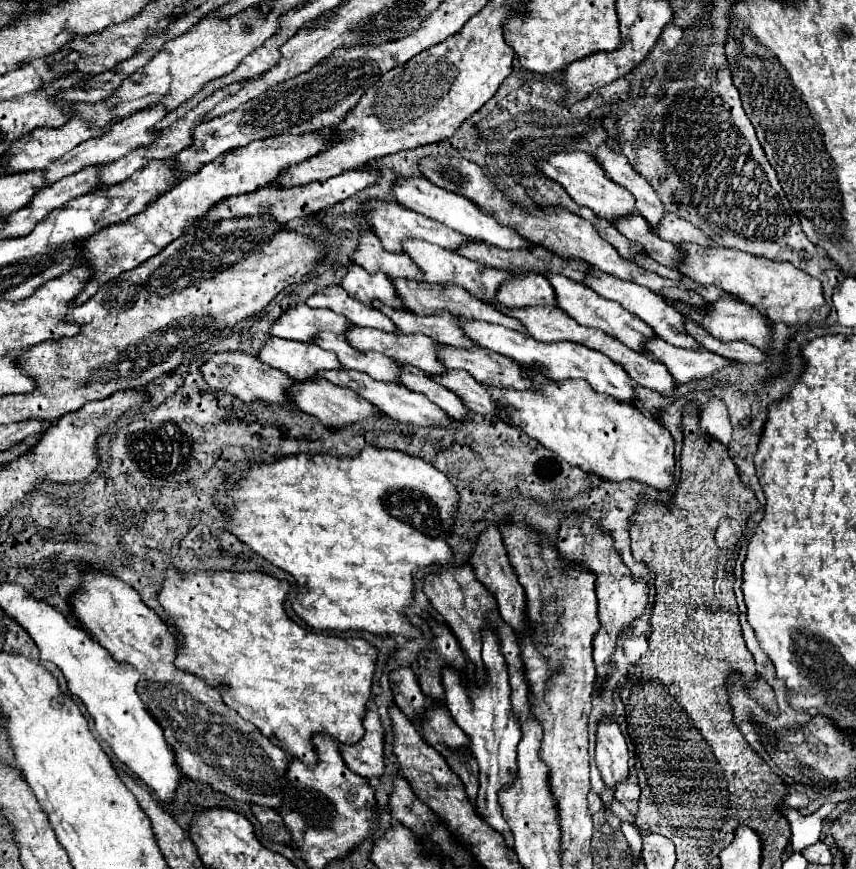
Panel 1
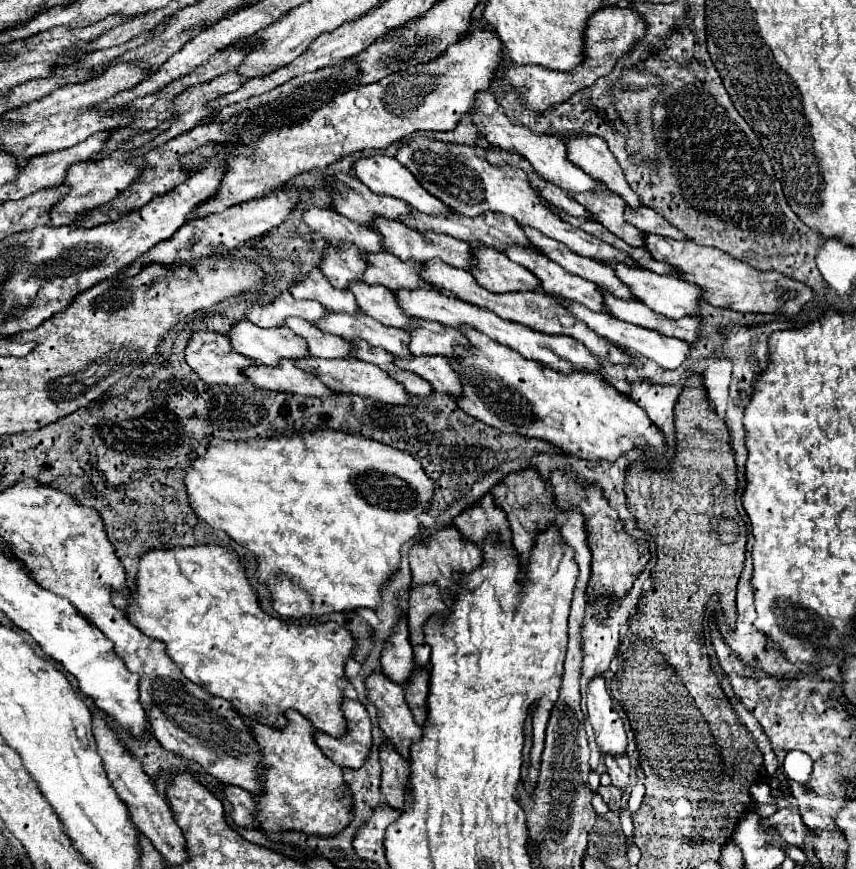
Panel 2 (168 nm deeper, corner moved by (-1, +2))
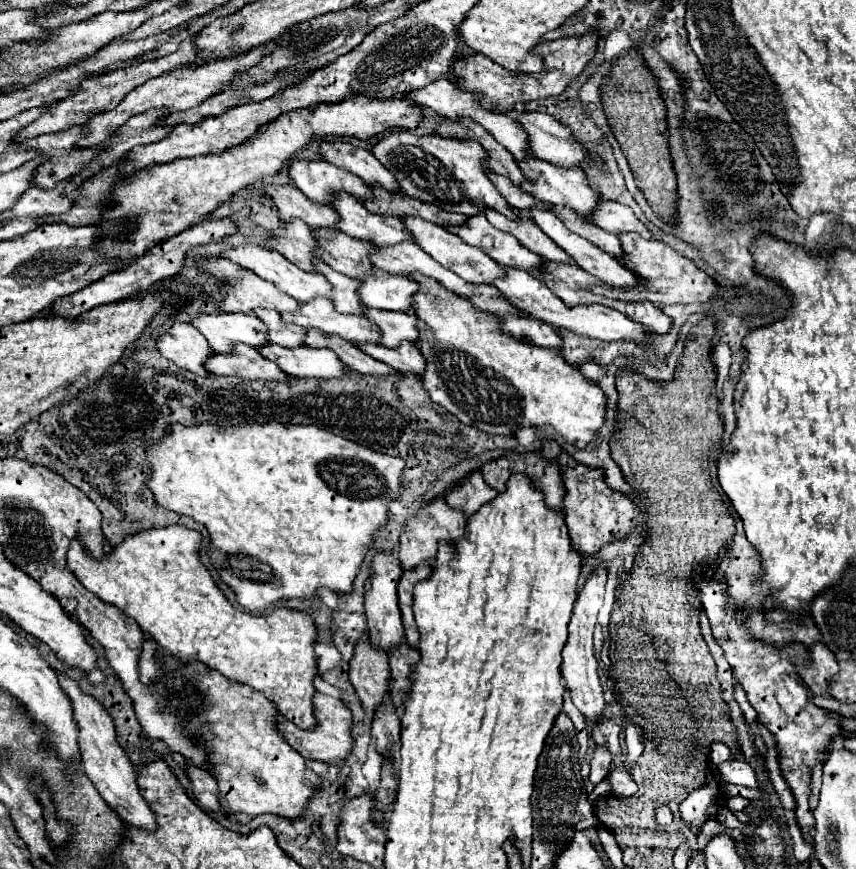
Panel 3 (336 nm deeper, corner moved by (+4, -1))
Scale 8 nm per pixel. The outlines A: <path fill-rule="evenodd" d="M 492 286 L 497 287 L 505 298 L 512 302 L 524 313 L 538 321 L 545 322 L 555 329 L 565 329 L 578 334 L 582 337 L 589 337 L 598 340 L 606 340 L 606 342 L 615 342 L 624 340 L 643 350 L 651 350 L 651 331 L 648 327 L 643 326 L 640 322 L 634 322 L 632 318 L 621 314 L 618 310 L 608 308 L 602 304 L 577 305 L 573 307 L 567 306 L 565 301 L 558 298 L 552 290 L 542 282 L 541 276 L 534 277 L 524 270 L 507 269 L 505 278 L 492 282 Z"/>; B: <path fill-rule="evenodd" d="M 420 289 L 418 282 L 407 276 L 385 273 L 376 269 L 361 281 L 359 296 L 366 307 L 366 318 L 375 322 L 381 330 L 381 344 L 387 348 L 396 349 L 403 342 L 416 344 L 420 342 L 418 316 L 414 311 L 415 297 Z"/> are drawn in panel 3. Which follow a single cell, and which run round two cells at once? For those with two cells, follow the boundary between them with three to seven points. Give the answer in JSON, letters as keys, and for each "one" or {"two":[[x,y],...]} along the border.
{"A":"one","B":{"two":[[366,309],[379,308],[391,311],[413,311]]}}

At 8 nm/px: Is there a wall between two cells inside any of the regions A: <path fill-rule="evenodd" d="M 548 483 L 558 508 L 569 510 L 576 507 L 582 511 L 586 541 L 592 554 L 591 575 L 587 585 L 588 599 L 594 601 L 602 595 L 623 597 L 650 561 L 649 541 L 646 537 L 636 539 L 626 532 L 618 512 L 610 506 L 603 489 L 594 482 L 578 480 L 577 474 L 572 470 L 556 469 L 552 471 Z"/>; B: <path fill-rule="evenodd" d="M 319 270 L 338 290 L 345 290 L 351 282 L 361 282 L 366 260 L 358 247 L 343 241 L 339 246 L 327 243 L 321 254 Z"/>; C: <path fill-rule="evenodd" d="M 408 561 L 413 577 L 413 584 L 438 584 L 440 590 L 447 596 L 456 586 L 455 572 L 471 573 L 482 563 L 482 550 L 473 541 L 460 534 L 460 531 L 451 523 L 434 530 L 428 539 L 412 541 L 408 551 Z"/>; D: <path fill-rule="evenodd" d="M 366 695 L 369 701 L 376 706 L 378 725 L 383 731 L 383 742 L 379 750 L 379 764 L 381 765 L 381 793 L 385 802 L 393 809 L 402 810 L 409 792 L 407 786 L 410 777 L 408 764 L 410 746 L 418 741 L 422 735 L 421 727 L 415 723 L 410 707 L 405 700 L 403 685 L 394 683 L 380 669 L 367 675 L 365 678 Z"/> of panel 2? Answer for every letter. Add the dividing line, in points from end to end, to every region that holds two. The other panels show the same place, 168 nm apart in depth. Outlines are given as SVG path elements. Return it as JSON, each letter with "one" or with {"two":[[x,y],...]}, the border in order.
{"A":"one","B":"one","C":"one","D":{"two":[[383,736],[393,744],[406,760]]}}

